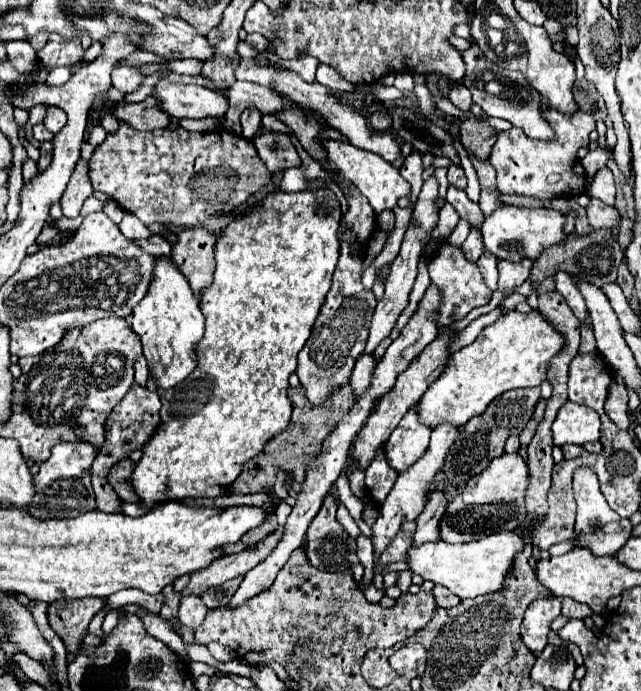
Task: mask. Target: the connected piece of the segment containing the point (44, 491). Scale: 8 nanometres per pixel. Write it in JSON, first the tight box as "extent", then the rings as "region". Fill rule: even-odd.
{"extent":[28,442,96,520],"region":[[[62,442],[52,448],[52,456],[40,466],[40,472],[34,476],[36,496],[28,504],[28,514],[38,520],[58,520],[58,518],[76,518],[84,512],[96,508],[94,490],[90,484],[90,466],[96,458],[94,448],[82,442]]]}

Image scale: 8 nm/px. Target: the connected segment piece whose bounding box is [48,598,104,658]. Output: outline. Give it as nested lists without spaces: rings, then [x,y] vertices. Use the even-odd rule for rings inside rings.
[[[82,598],[82,600],[56,600],[48,606],[50,628],[62,638],[68,658],[74,658],[82,640],[88,634],[90,620],[104,608],[104,600]]]

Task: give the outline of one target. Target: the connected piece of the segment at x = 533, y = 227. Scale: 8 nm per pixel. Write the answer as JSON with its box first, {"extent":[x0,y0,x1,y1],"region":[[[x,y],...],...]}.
{"extent":[482,206,566,260],"region":[[[504,206],[496,208],[490,216],[482,222],[482,242],[488,252],[492,252],[496,258],[506,260],[522,260],[530,258],[534,260],[542,250],[546,250],[552,244],[560,244],[566,236],[562,232],[564,226],[564,214],[558,210],[548,208],[516,208],[516,206]]]}

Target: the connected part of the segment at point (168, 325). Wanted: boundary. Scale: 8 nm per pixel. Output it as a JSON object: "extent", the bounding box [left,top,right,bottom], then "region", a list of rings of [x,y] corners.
{"extent":[130,256,204,388],"region":[[[170,256],[156,258],[152,282],[142,302],[134,306],[130,326],[140,336],[148,368],[156,376],[156,384],[160,388],[174,388],[194,370],[194,344],[202,338],[204,316],[186,276],[178,272],[178,266]]]}

